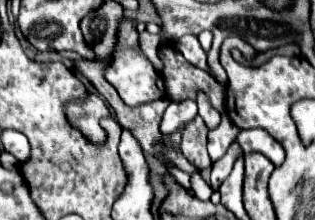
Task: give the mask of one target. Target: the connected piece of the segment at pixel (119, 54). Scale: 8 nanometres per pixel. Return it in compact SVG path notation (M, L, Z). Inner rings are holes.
M122 19L120 31L118 31L118 45L116 45L112 53L112 67L108 67L105 73L106 80L114 85L114 89L120 93L120 99L130 107L136 107L136 105L150 103L154 99L166 97L162 75L150 65L150 61L142 53L138 53L136 43L138 43L138 33L134 29L134 23L130 19L128 21Z

